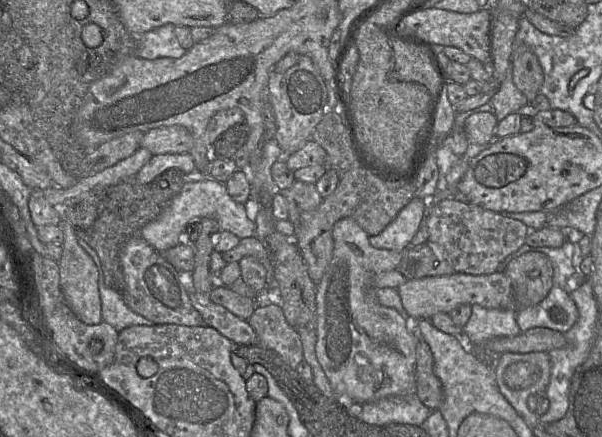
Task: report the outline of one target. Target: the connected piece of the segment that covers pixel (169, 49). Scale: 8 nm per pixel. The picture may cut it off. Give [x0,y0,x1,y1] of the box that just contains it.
[135,24,186,60]

